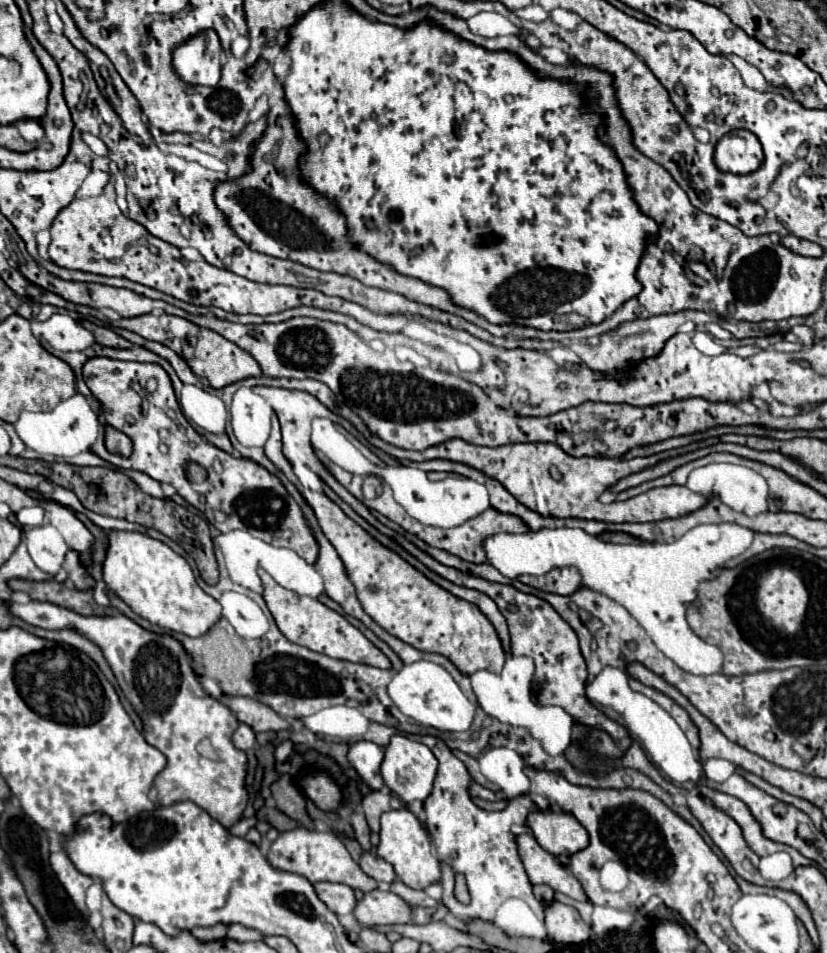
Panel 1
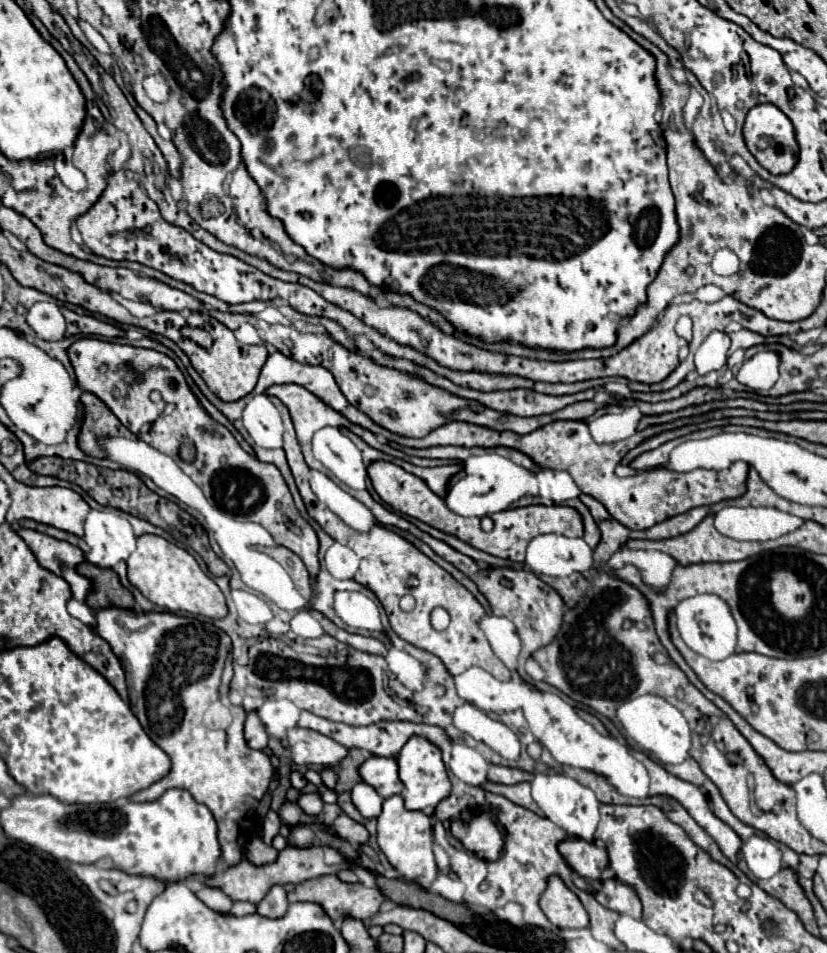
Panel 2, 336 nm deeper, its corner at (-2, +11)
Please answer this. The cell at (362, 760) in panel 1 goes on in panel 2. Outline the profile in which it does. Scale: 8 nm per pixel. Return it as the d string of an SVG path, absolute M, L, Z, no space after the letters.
M371 756L361 764L359 774L361 774L363 782L373 786L381 798L401 794L401 790L403 790L403 784L397 776L397 760L395 758Z

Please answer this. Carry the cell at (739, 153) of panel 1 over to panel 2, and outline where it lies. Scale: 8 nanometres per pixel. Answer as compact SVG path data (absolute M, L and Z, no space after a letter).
M759 104L755 108L749 110L747 118L745 118L745 126L743 126L743 138L745 144L749 148L749 152L757 158L757 162L769 170L771 174L785 174L789 172L795 162L797 162L797 152L799 146L795 142L795 132L793 132L793 124L789 122L789 118L773 104Z

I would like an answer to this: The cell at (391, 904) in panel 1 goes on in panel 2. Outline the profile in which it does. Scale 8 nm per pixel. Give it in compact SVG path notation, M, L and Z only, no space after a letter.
M321 876L321 878L301 882L293 892L289 892L289 902L315 902L315 904L323 906L327 916L335 922L335 926L339 926L345 916L369 920L371 916L375 916L379 912L381 904L385 902L385 896L381 894L379 888L367 888L361 882L345 884L337 876Z

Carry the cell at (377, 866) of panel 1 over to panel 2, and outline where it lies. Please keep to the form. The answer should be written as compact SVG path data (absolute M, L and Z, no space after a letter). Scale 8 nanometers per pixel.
M341 814L337 820L335 820L335 830L341 838L345 838L347 842L351 842L353 846L361 846L361 844L367 844L369 842L369 832L363 824L351 820L347 814Z

